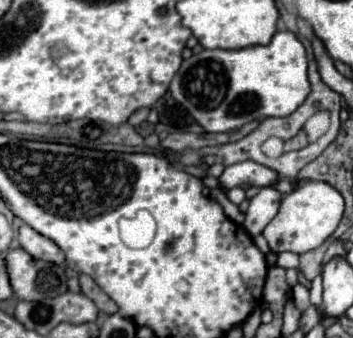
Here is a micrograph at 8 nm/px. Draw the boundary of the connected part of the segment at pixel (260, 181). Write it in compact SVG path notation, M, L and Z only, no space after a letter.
M242 161L242 163L228 165L224 169L224 173L220 175L218 185L220 185L220 189L228 191L232 187L248 189L250 185L266 187L266 185L272 185L274 181L278 181L278 175L272 169L268 169L260 163L254 163L254 161Z

